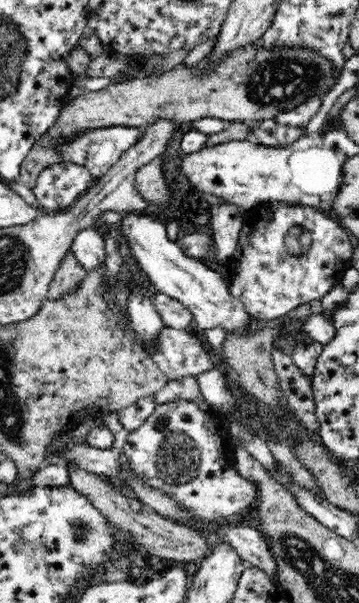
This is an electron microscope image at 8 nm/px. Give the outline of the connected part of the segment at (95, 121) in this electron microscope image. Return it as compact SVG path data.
M255 42L241 46L240 49L229 50L224 57L213 58L212 61L204 61L196 67L187 67L185 63L177 64L172 71L152 77L144 74L144 79L131 79L128 83L116 83L120 87L108 87L99 91L86 91L77 98L70 98L62 106L59 117L48 132L40 135L29 155L20 165L19 182L32 190L40 173L51 165L64 163L62 156L58 154L58 145L62 145L68 139L74 139L74 135L86 132L88 129L100 129L100 127L150 127L156 121L174 121L176 125L184 122L194 122L204 117L214 117L228 123L266 121L276 117L279 113L291 112L306 103L311 97L324 95L329 92L340 76L340 70L333 69L331 61L322 57L315 49L295 49L295 46L273 46L272 49L261 49Z

